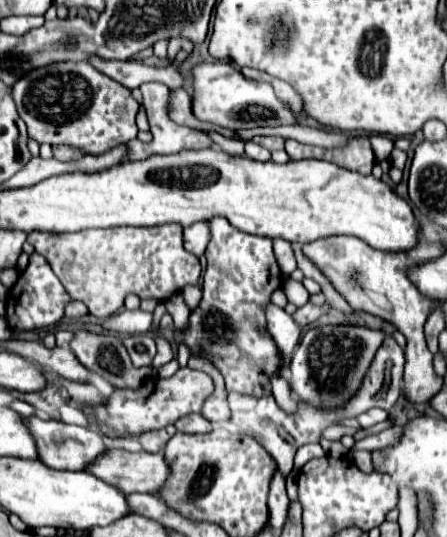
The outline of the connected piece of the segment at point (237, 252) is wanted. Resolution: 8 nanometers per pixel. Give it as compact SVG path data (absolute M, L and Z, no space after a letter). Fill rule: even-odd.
M213 217L209 223L211 229L211 241L205 249L207 253L207 269L205 269L205 281L203 281L203 297L199 305L191 311L189 323L185 329L175 329L175 343L177 345L187 345L191 353L205 355L209 359L225 357L231 363L241 363L241 369L219 369L225 387L229 393L239 393L239 395L253 395L253 397L265 397L271 393L271 377L279 373L283 359L279 349L275 347L275 341L267 333L267 319L265 319L265 309L271 303L273 291L277 291L283 285L283 275L277 267L275 255L273 255L273 243L267 237L259 235L249 235L243 233L235 227L225 217ZM235 333L241 333L241 347L223 347L223 343L235 341Z

